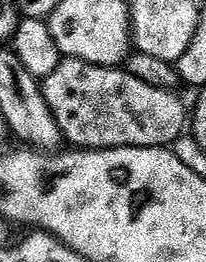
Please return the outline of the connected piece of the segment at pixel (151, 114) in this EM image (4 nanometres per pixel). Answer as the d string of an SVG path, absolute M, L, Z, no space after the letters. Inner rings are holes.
M76 57L61 60L50 75L43 78L42 88L46 107L58 123L65 142L80 151L90 149L155 149L171 146L186 129L184 105L168 89L159 89L152 81L143 81L128 73L124 67L92 65Z

